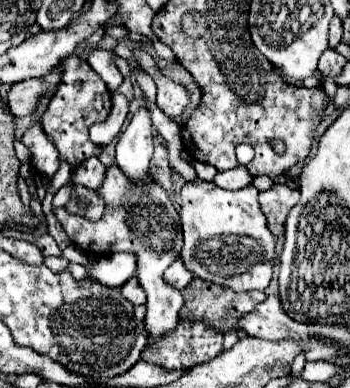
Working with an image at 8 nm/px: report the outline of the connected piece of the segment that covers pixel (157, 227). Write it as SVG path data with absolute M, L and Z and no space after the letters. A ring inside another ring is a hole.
M111 165L105 171L105 179L95 193L105 201L105 213L97 221L89 221L87 217L67 213L63 207L55 209L55 217L65 229L71 243L81 249L87 257L107 257L115 255L119 251L133 253L137 259L137 279L147 293L147 299L151 301L151 311L145 315L145 325L149 331L149 343L159 339L159 335L165 335L165 331L171 331L177 323L179 309L183 307L183 295L181 291L175 291L169 283L163 283L163 271L179 259L179 251L183 249L183 233L181 233L181 221L179 213L175 211L171 199L167 197L167 191L155 183L155 179L149 175L143 183L131 183L119 171L119 167Z

